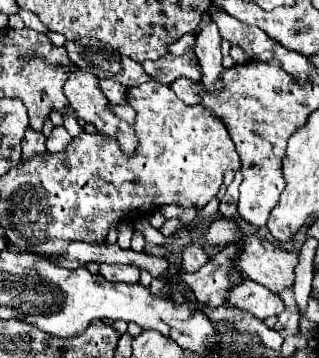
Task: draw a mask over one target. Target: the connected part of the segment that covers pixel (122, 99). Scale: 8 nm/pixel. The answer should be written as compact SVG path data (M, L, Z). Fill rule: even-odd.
M100 80L100 88L114 106L128 106L128 86L118 84L116 80Z

